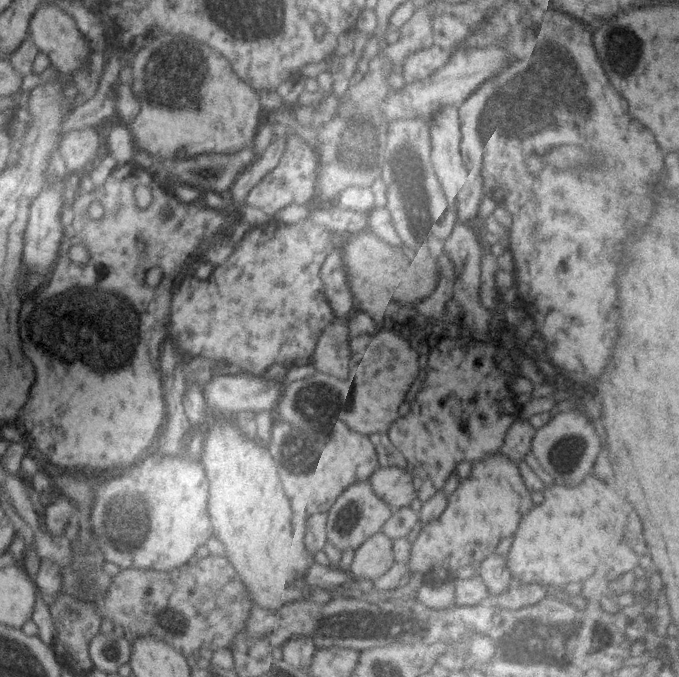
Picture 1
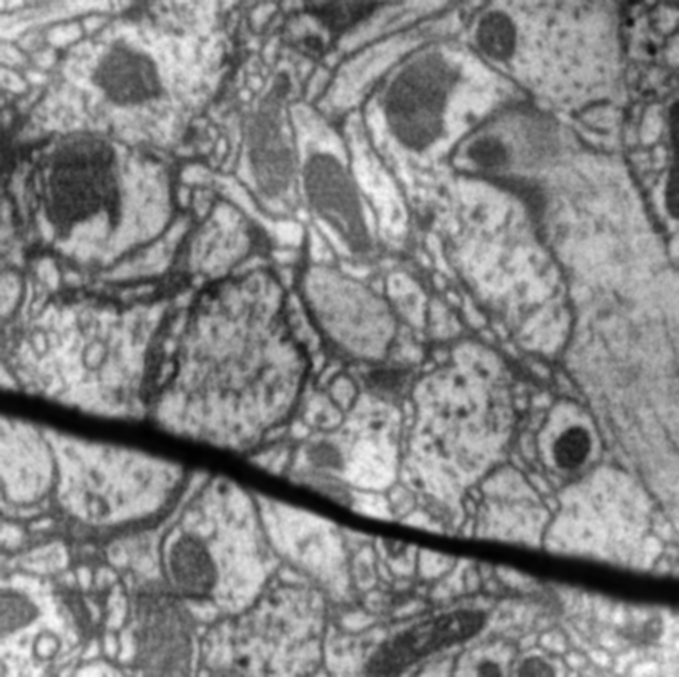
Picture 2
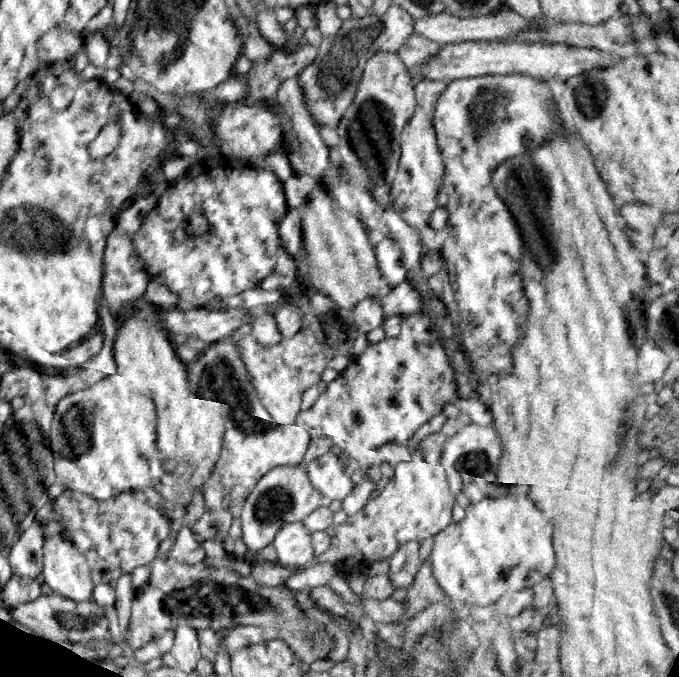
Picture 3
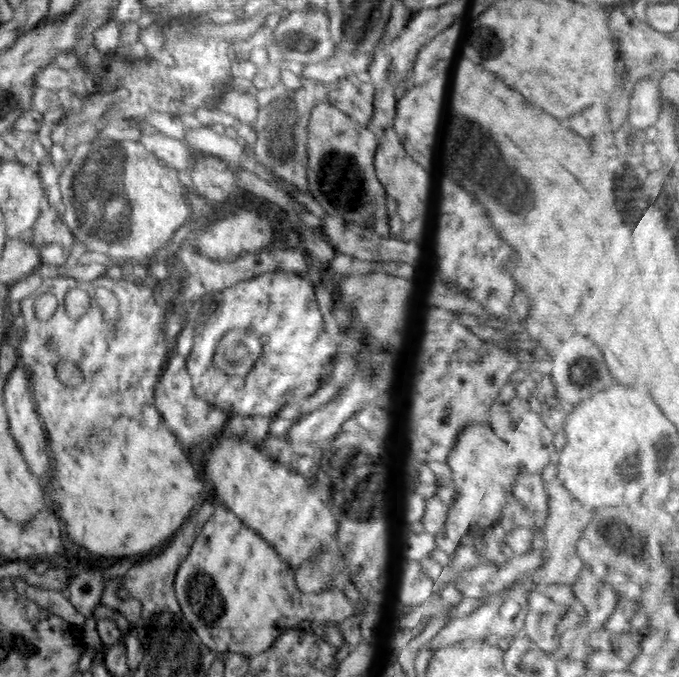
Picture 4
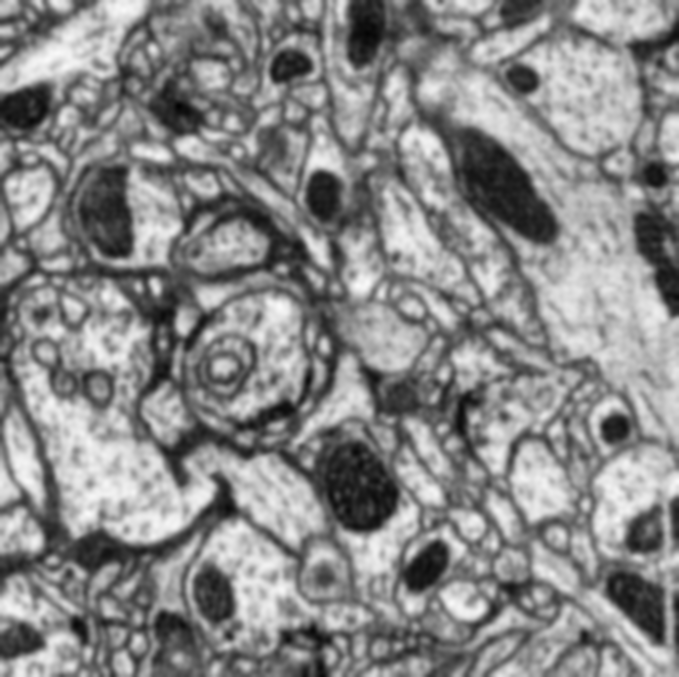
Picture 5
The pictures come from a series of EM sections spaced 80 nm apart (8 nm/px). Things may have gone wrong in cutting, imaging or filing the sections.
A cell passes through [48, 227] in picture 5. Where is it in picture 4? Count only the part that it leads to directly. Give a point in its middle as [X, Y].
[50, 228]

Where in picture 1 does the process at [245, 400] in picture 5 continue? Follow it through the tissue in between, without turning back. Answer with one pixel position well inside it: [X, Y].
[267, 304]

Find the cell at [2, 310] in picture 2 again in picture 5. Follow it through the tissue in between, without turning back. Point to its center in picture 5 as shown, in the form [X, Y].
[13, 266]

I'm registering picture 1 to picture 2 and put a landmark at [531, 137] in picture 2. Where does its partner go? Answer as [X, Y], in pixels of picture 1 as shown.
[624, 164]

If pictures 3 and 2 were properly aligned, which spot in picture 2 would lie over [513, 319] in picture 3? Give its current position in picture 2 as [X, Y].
[542, 282]

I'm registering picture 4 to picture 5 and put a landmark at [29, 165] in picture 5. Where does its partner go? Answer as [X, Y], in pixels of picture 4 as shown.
[22, 159]

